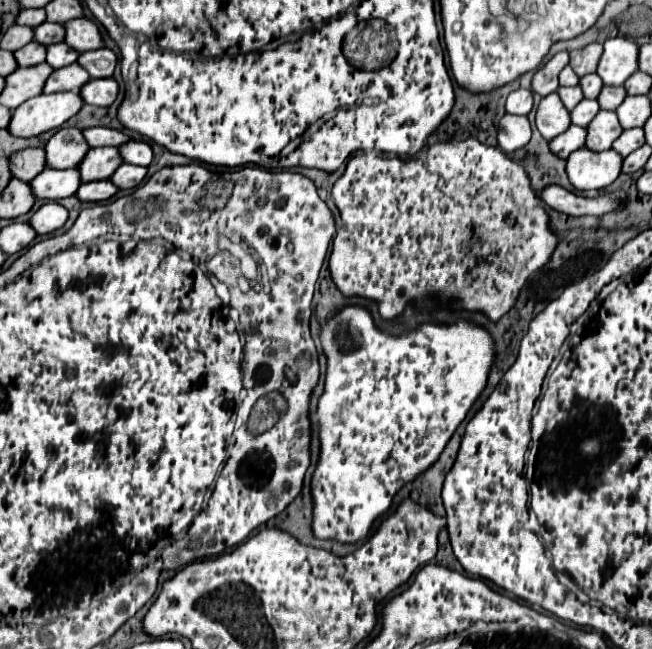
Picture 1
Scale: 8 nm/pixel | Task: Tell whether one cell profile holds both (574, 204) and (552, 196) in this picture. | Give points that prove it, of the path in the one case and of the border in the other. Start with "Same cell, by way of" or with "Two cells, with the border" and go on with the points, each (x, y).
Same cell, by way of (561, 203)

